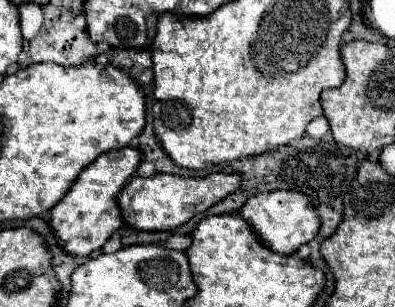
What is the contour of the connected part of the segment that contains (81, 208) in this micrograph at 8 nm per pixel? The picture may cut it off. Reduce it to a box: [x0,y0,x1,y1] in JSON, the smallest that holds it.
[52,147,142,255]

